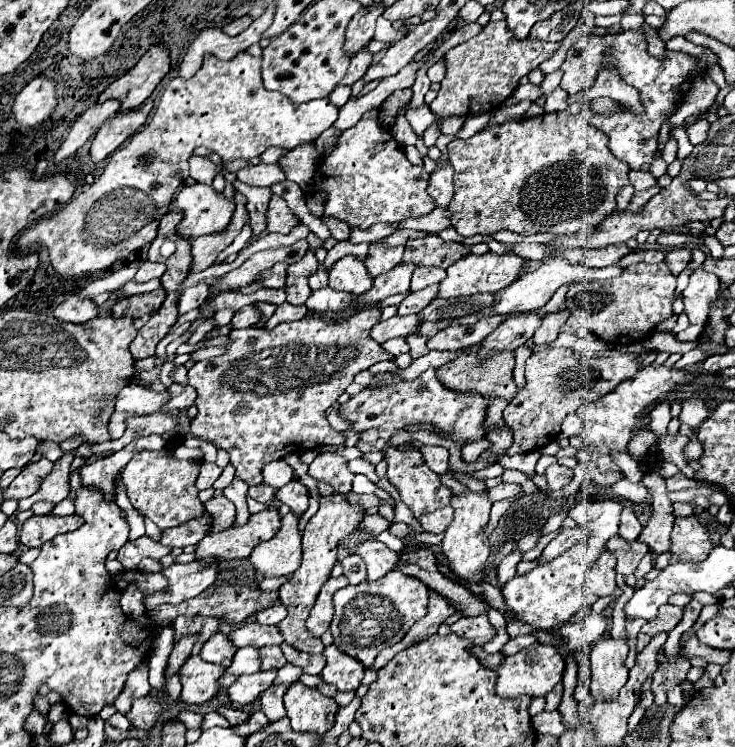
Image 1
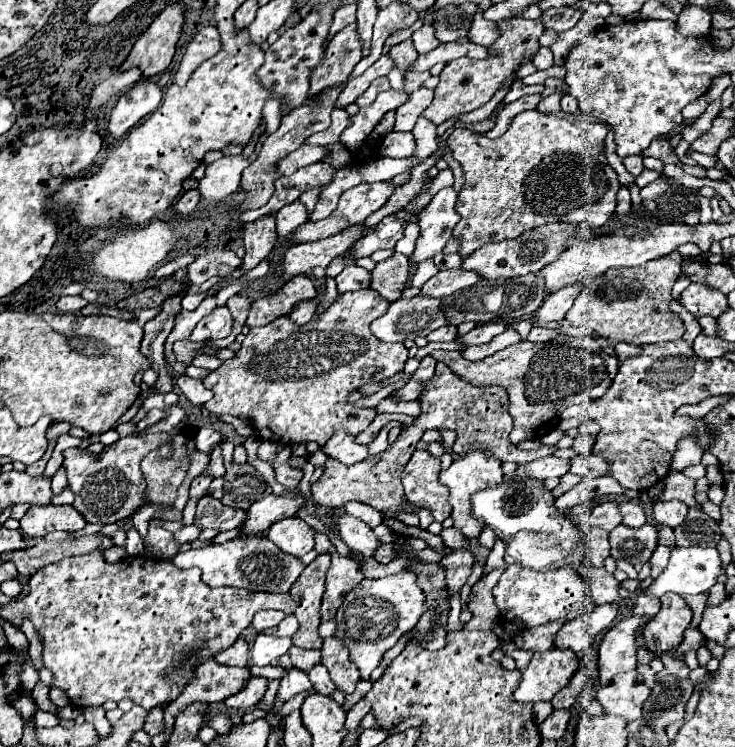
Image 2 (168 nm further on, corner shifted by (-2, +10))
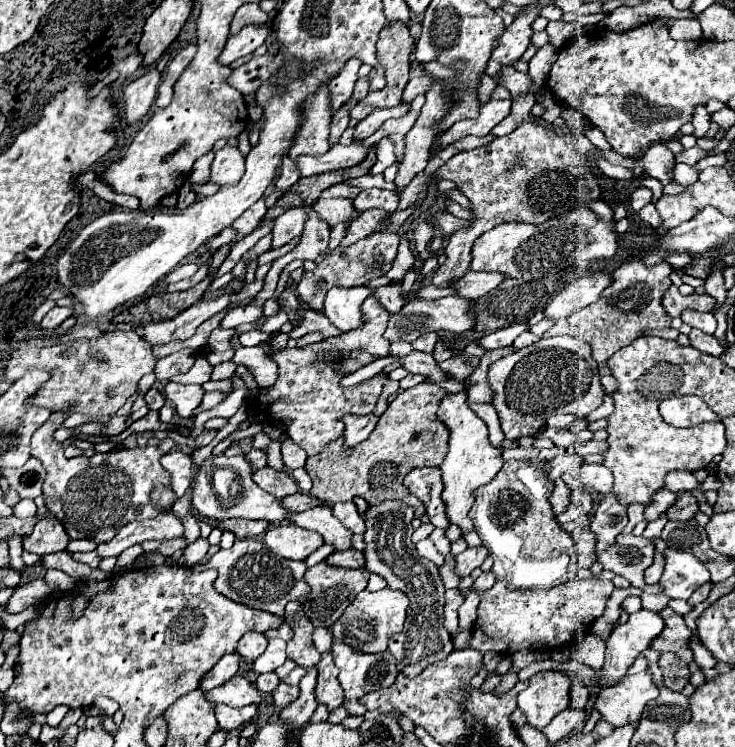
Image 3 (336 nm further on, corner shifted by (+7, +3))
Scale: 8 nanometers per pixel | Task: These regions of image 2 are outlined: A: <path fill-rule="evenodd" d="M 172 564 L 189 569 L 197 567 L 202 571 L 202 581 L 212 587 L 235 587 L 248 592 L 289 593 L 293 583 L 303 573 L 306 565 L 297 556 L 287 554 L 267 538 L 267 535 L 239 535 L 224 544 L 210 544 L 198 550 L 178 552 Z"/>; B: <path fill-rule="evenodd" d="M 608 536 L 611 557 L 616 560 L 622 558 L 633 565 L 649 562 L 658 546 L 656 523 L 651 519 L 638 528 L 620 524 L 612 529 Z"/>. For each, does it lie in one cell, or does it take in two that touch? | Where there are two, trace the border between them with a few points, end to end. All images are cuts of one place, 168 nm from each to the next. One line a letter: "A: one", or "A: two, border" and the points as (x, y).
A: one
B: one

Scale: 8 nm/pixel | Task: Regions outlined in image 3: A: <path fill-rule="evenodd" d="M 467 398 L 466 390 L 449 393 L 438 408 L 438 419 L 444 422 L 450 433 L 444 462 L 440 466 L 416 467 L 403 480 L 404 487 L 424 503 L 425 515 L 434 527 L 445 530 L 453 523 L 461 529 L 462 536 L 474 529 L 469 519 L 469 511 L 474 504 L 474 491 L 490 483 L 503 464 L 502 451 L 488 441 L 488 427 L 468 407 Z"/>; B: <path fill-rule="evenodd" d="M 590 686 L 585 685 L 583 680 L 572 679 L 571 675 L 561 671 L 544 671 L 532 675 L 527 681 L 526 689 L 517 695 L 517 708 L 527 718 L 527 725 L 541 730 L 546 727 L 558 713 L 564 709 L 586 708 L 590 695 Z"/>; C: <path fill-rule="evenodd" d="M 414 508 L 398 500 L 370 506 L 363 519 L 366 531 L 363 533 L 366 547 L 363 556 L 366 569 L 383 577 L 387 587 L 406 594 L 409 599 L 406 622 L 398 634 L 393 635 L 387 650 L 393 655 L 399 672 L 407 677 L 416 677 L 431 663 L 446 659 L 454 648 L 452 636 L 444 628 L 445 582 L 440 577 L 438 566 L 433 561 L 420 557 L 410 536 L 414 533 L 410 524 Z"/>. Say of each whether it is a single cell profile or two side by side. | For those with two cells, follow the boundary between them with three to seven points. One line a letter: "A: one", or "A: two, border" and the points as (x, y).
A: two, border (439, 466), (442, 484), (440, 497), (444, 505), (446, 518), (450, 524)
B: two, border (572, 679), (568, 692), (569, 707)
C: one

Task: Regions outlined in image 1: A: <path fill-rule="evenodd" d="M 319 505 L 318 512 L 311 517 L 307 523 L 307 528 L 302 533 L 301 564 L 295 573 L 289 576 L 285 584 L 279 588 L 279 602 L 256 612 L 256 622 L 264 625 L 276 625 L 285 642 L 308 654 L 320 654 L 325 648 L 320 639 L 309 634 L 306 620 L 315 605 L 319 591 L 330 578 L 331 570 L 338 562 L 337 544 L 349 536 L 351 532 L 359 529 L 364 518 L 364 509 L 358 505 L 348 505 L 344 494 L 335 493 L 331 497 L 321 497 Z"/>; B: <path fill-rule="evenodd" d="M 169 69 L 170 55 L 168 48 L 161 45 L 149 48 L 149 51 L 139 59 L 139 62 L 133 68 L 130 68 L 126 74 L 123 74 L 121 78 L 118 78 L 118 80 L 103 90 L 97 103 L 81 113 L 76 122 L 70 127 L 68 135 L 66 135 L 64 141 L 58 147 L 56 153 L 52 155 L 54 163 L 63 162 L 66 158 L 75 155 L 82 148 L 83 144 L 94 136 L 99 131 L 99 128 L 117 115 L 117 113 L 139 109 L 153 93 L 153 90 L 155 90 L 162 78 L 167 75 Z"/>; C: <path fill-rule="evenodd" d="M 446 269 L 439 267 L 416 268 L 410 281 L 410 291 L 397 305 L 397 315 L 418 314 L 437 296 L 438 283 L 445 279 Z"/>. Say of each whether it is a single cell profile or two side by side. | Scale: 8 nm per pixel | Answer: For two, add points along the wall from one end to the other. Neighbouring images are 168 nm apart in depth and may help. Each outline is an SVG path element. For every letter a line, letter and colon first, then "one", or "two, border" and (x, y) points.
A: two, border (279, 602), (286, 608), (287, 612), (286, 616), (276, 625)
B: two, border (97, 103), (106, 99), (114, 99), (118, 104), (118, 112)
C: two, border (437, 284), (429, 284), (420, 289), (410, 291)

